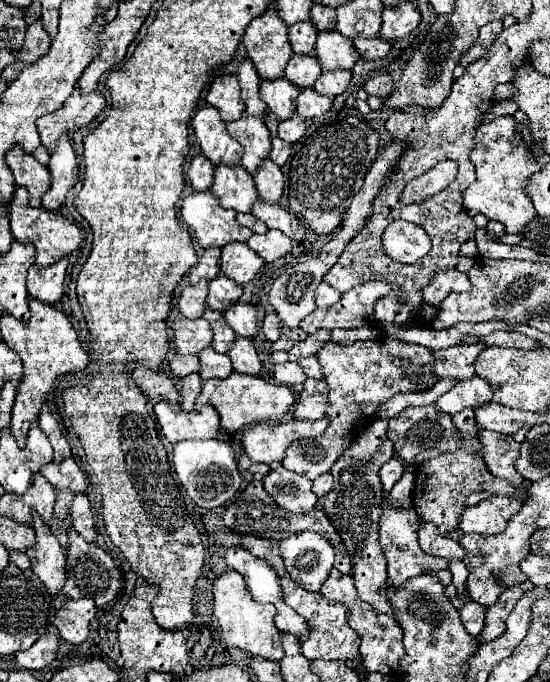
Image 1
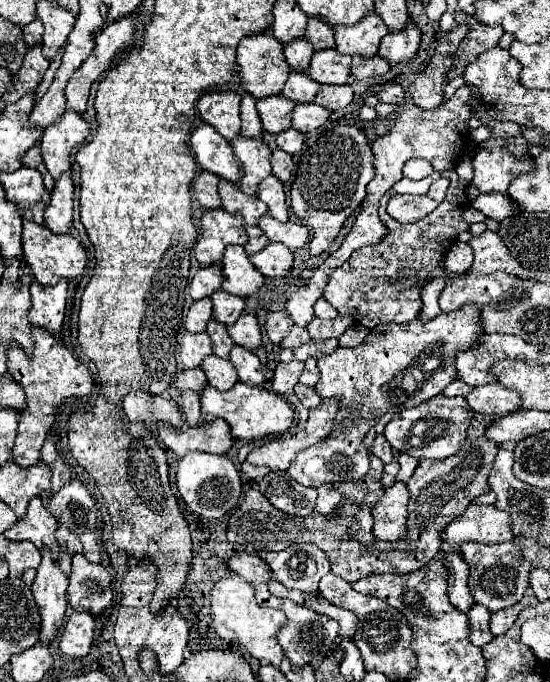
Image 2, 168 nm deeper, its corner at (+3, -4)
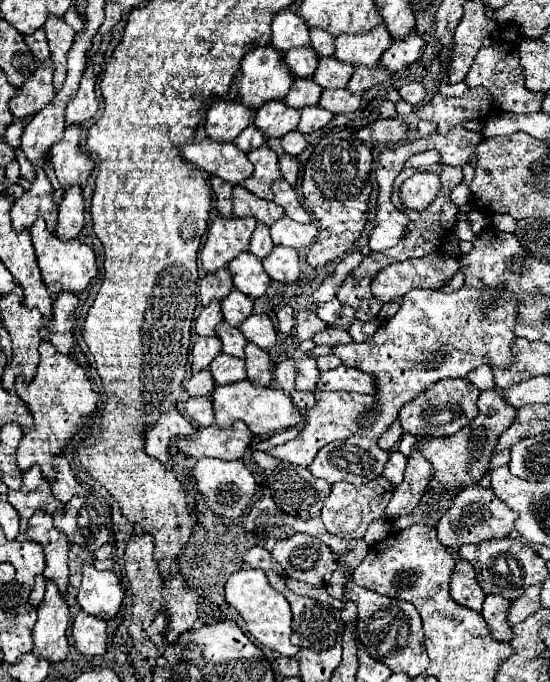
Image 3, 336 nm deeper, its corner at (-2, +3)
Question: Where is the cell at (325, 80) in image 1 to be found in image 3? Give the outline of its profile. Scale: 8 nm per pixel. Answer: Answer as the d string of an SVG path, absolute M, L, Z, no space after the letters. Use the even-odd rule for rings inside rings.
M347 88L341 90L323 90L323 96L319 100L319 106L333 112L333 114L345 114L357 110L361 104L361 94L351 94Z

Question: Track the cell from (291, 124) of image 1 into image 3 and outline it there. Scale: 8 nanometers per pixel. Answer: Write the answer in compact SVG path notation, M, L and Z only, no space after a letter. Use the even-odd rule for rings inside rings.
M293 130L293 132L289 132L285 138L281 138L281 146L283 146L283 150L285 150L289 156L299 156L299 154L305 150L307 140L305 140L305 136L303 136L301 132Z

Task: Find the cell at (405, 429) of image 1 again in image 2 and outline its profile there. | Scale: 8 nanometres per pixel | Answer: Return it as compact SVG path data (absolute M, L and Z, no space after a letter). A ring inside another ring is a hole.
M436 395L412 409L394 413L386 425L384 435L396 453L412 455L414 459L446 459L456 455L464 447L466 429L472 419L472 409L464 397L442 397Z

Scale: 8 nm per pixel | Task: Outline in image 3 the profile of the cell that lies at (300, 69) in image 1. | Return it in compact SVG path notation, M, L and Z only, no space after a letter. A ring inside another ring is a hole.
M297 78L289 90L289 94L285 96L285 104L291 108L305 108L305 106L317 106L319 98L321 98L323 88L319 88L319 84L315 84L313 80L305 80L305 78Z

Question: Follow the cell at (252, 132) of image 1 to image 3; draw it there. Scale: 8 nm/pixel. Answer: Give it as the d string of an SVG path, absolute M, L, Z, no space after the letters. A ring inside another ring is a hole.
M263 144L261 148L255 148L253 152L249 152L247 158L249 158L249 162L255 166L255 172L253 172L253 176L243 184L243 188L247 188L249 192L253 192L253 194L259 196L259 198L271 200L271 198L273 198L271 184L281 178L277 154Z

